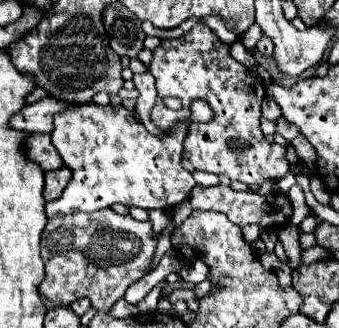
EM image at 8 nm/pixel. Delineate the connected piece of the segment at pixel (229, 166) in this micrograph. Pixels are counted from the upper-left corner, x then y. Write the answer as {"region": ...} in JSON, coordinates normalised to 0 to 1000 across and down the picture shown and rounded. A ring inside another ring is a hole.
{"region":[[[602,70],[572,76],[525,119],[484,119],[454,149],[442,223],[454,229],[466,271],[448,375],[466,393],[501,393],[513,369],[560,369],[560,405],[543,430],[543,485],[584,521],[661,534],[678,552],[761,570],[791,546],[820,552],[855,521],[838,448],[779,430],[767,399],[767,320],[785,296],[779,259],[749,241],[714,192],[684,180],[673,143]],[[484,296],[531,302],[537,326],[507,338],[484,320]],[[578,302],[602,302],[619,320],[631,338],[625,369],[572,375],[560,363],[560,314]]]}

